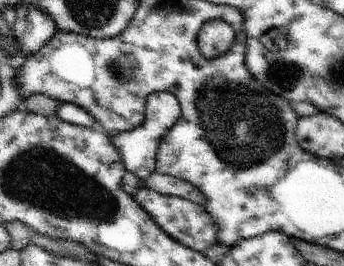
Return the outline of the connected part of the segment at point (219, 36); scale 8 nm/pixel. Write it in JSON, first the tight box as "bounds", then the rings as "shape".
{"bounds":[198,19,235,59],"shape":[[[215,19],[203,25],[198,34],[199,48],[206,59],[214,59],[224,55],[234,43],[235,33],[230,24]]]}

